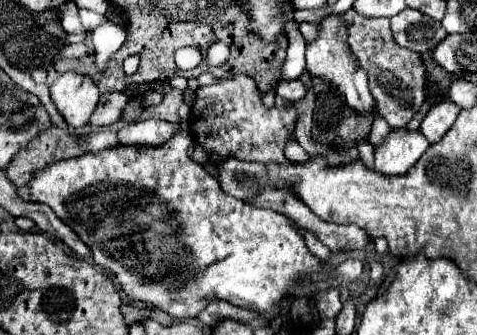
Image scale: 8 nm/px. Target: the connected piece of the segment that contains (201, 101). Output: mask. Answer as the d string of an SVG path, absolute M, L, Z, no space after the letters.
M248 75L216 79L212 85L200 87L190 115L190 129L196 143L210 155L212 163L222 163L230 157L242 161L282 163L286 141L292 137L298 121L298 109L292 103L268 109L258 95L258 87Z

